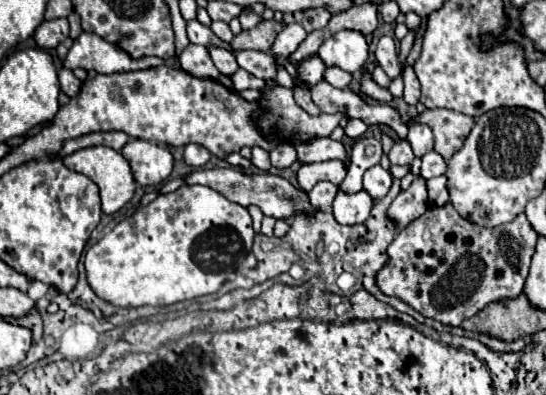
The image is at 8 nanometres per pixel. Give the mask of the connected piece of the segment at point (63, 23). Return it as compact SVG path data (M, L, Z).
M67 19L43 21L35 29L33 37L41 49L55 49L61 41L65 41L69 37L69 23L67 23Z

